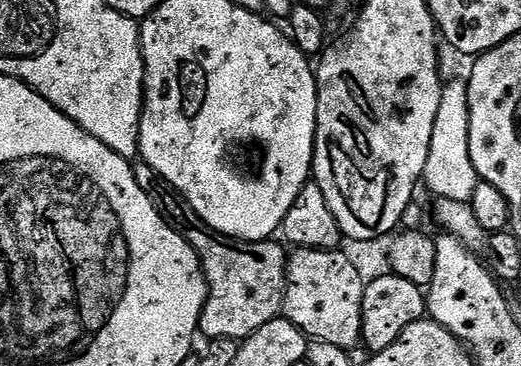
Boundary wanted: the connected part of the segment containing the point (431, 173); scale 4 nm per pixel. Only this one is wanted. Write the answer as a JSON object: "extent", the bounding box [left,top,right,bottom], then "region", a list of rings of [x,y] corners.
{"extent":[422,78,481,203],"region":[[[460,78],[450,84],[444,83],[441,94],[441,106],[437,106],[437,122],[433,122],[433,138],[429,138],[429,158],[425,162],[422,183],[432,192],[432,197],[465,201],[470,203],[473,191],[481,183],[476,168],[473,166],[472,156],[469,154],[469,94],[466,79]]]}

